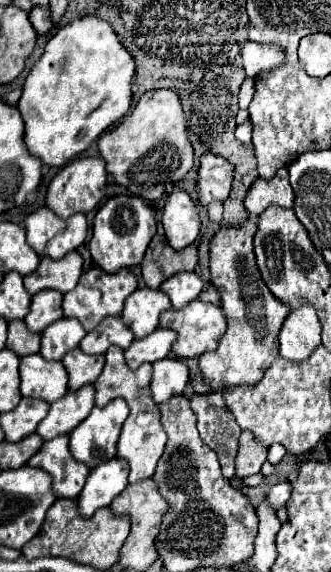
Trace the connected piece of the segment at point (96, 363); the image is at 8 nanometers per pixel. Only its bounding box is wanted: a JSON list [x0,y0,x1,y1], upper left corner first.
[63,349,105,391]

